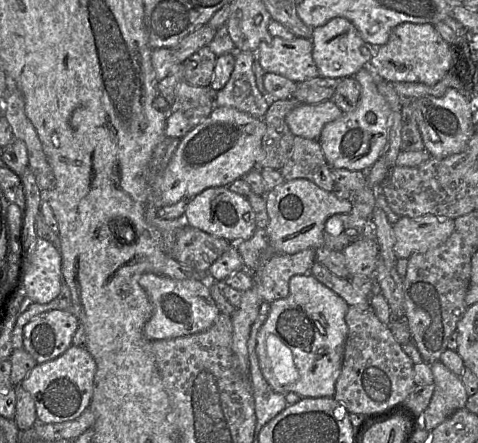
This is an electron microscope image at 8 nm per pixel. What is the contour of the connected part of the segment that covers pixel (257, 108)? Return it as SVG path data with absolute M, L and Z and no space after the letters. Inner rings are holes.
M236 51L235 64L226 85L216 93L217 107L232 107L263 119L270 105L258 90L253 71L254 52Z

